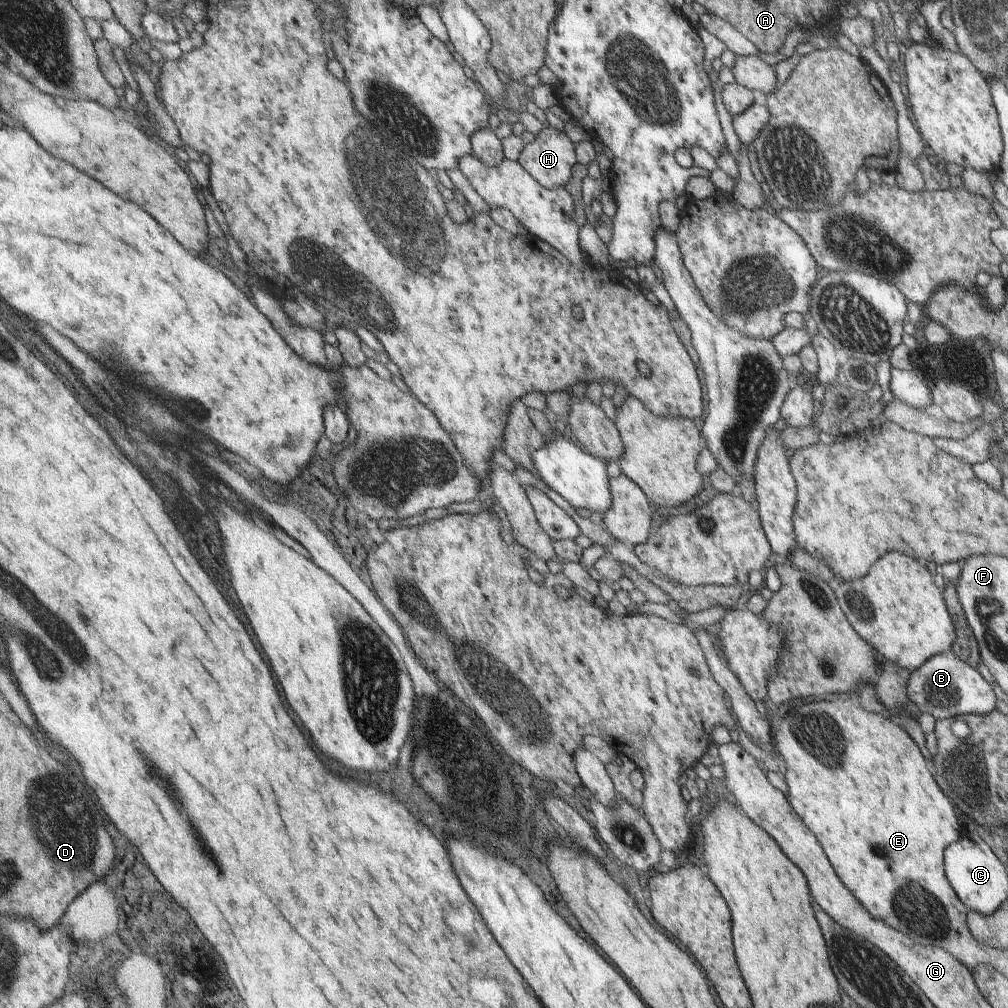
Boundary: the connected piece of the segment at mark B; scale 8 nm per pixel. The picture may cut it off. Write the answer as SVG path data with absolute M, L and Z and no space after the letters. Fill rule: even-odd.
M952 652L928 658L919 669L911 671L906 682L906 697L915 704L917 716L930 714L934 720L957 718L960 715L985 715L995 708L991 686L977 669Z

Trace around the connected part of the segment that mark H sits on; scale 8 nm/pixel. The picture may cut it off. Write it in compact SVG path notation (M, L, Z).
M548 127L522 148L517 162L541 186L552 189L569 180L575 157L575 146L565 138L565 133Z

